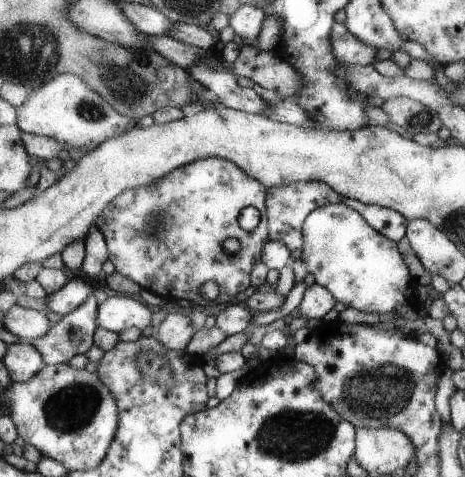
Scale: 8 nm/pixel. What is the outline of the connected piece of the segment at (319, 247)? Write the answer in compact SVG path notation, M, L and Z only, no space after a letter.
M329 204L317 208L307 216L302 225L303 251L301 260L307 266L307 272L313 274L315 283L327 288L336 302L342 302L346 308L373 314L393 313L394 316L408 306L418 302L417 280L411 278L409 268L403 262L403 256L397 250L397 244L389 237L382 236L362 217L362 214L343 204Z

